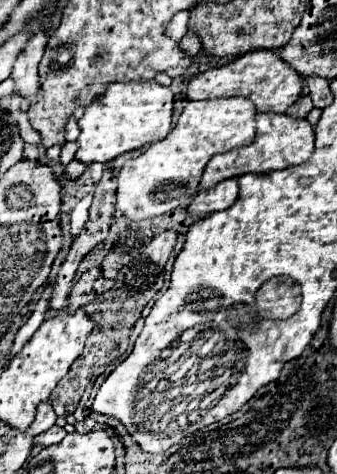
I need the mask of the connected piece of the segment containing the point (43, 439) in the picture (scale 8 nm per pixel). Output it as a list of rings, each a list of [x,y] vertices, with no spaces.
[[[51,426],[47,432],[37,434],[37,436],[33,438],[33,444],[35,444],[35,446],[51,446],[51,444],[59,444],[59,440],[63,440],[65,434],[67,434],[67,432],[65,432],[63,428]]]

